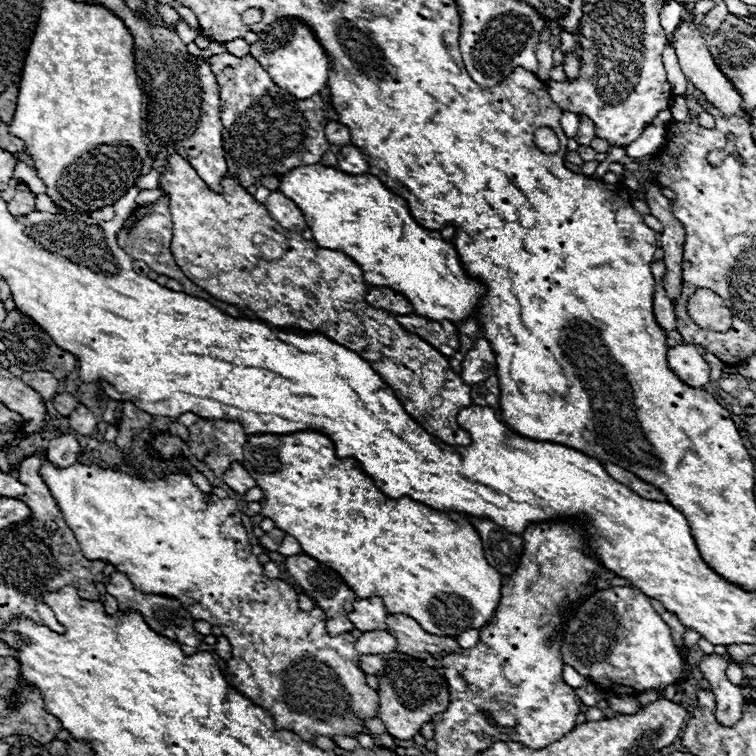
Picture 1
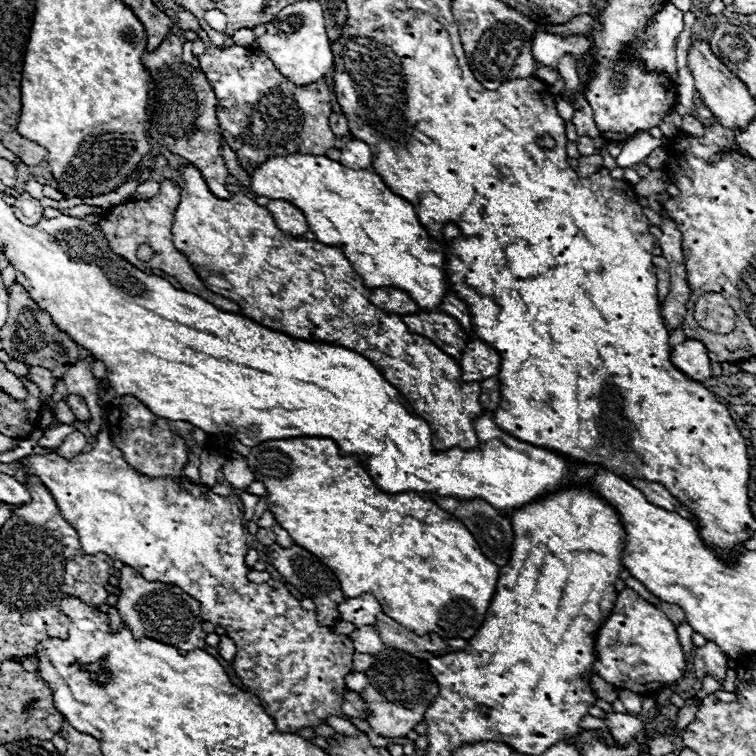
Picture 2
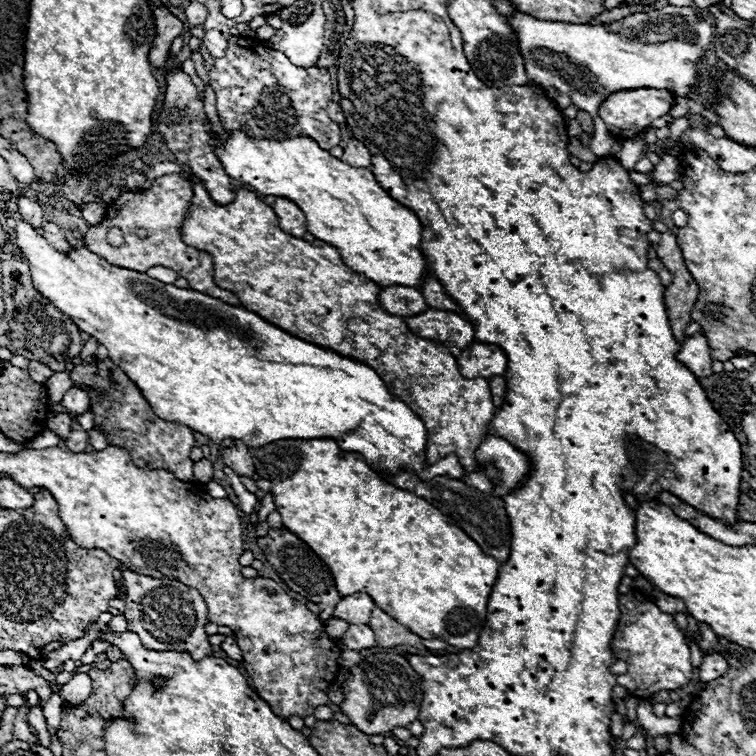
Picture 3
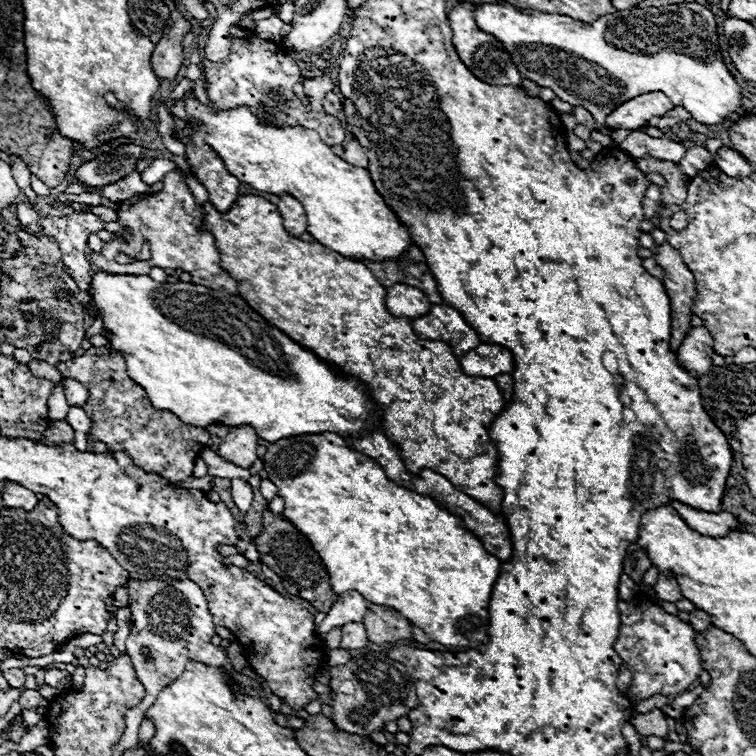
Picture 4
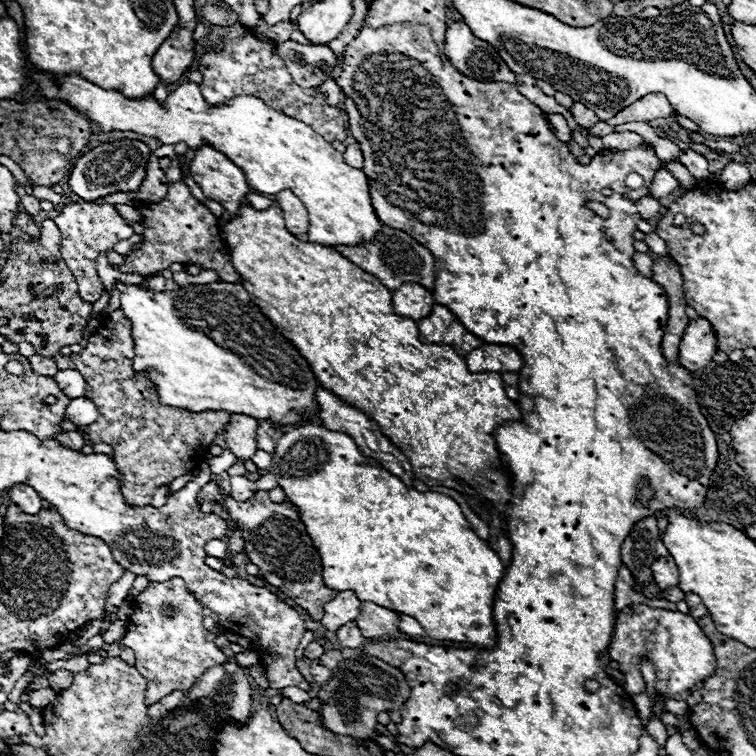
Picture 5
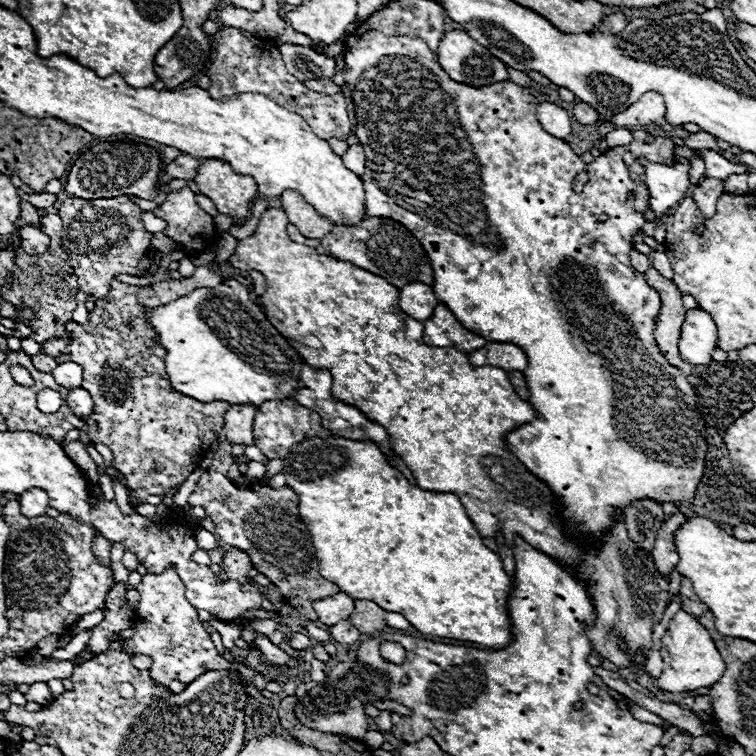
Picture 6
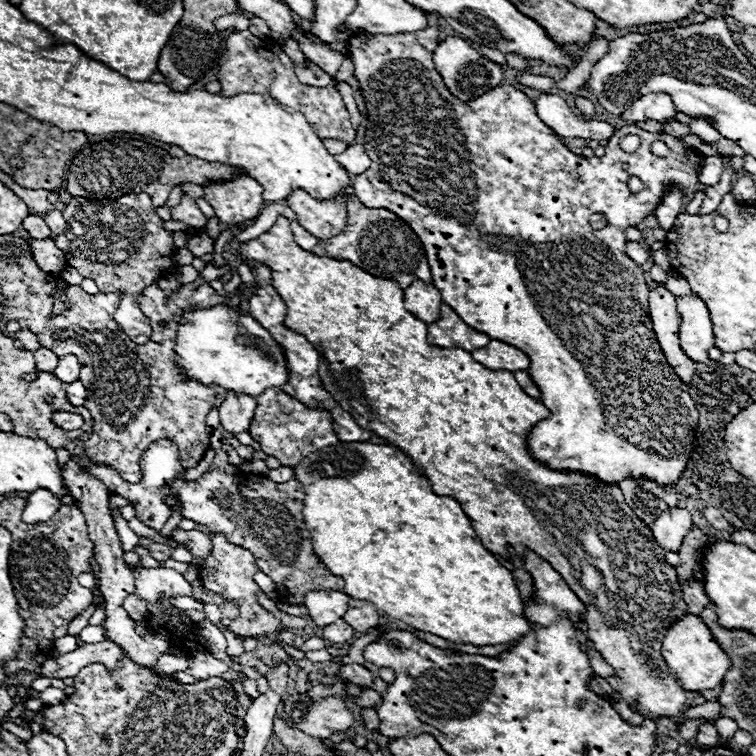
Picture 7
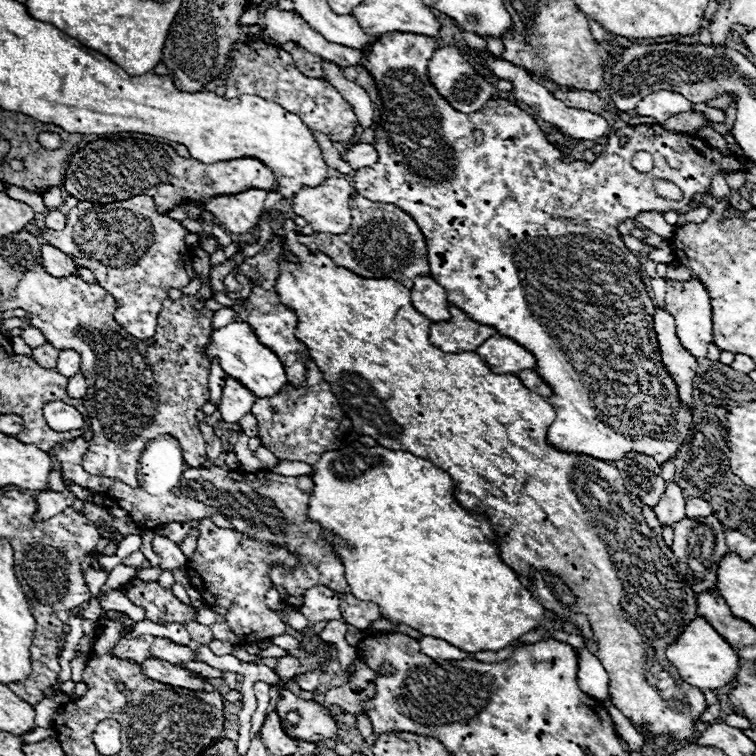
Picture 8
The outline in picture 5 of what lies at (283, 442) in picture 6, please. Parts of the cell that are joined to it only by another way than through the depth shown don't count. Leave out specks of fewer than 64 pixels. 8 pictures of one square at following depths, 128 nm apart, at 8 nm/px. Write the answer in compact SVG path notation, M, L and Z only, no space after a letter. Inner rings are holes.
M260 422L258 424L258 438L256 438L256 442L258 442L258 450L266 450L266 452L274 452L274 448L276 448L276 442L278 442L278 438L284 434L284 430L276 430L276 428L272 428L268 422Z

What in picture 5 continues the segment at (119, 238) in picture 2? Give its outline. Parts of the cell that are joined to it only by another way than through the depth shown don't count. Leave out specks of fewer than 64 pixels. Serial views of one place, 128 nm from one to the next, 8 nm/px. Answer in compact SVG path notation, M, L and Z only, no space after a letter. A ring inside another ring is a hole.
M182 180L168 184L168 194L162 202L158 204L140 202L136 210L144 216L142 248L132 250L126 256L126 262L116 266L120 272L152 276L156 270L166 270L170 268L170 264L180 262L180 264L196 264L202 270L216 270L220 282L232 282L232 284L242 282L242 278L236 274L236 270L230 264L230 256L224 248L224 240L220 236L216 216L190 194L188 186Z

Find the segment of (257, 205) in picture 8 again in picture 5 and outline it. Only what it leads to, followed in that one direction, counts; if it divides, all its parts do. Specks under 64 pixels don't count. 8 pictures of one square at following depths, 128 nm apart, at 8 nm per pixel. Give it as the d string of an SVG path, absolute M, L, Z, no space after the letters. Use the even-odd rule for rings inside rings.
M202 144L190 162L190 172L206 198L220 202L230 216L236 216L244 196L250 192L240 168L212 146Z

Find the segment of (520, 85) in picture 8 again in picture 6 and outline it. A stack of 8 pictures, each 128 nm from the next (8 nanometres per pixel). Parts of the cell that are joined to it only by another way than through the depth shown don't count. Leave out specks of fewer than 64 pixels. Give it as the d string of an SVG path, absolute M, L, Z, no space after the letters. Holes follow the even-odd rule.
M542 102L538 106L538 120L546 128L548 134L552 134L552 136L556 136L560 140L564 140L572 132L568 112L562 110L562 108L558 108L556 104ZM616 128L616 130L612 130L612 132L606 134L608 148L612 148L612 146L630 146L632 140L634 140L634 136L626 128Z

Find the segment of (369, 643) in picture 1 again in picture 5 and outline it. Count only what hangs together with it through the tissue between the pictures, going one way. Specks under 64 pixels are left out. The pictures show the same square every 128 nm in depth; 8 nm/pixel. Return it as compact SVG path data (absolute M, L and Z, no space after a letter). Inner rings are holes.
M348 622L342 628L338 628L336 630L336 638L346 648L360 648L360 646L364 646L364 636L360 634L360 628L354 622Z

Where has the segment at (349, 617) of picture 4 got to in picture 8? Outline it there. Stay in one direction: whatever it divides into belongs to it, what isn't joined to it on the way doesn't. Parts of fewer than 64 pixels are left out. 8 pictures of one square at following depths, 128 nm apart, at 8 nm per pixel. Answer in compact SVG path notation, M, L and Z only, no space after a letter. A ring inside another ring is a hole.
M312 586L308 588L308 592L304 592L304 604L300 608L300 614L306 616L310 626L322 620L342 620L340 600L340 594L332 592L330 588Z

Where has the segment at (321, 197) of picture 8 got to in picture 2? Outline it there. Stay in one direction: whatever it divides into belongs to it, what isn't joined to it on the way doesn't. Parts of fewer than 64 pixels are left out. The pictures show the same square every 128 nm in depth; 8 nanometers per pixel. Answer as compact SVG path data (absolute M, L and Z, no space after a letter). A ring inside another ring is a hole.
M270 200L266 204L266 208L272 212L272 218L276 220L278 228L284 234L302 236L308 230L308 224L306 224L304 214L294 204L290 204L286 200Z

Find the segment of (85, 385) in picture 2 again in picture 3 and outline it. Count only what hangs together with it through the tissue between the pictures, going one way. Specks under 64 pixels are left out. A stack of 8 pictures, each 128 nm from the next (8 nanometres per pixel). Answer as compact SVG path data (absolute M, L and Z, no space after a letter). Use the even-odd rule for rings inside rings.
M88 338L86 344L84 344L84 348L82 348L82 352L80 352L80 360L86 362L86 364L90 364L94 360L94 356L96 356L96 348L98 348L98 344L94 342L94 338ZM93 428L87 432L89 437L89 443L94 447L94 450L103 450L108 445L107 440L105 439L104 433L100 428Z

